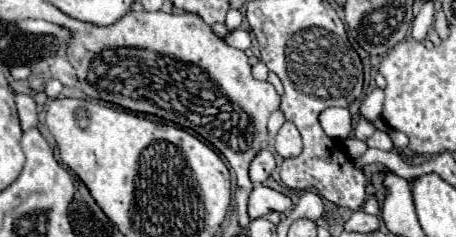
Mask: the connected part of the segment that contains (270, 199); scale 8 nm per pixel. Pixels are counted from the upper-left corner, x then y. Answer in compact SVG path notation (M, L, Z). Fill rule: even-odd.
M256 186L250 194L250 200L248 200L248 214L254 220L260 216L266 216L272 210L286 212L290 206L292 206L292 202L288 196L276 192L268 186Z

